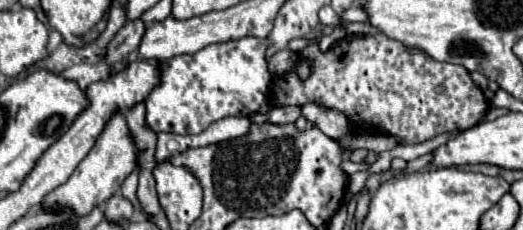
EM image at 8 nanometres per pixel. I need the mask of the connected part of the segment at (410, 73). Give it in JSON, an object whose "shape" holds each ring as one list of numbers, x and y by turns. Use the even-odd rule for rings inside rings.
{"shape":[[382,32,376,36,348,36,342,38,334,48,328,52,320,52,318,44,314,42,306,50,300,52,300,58,312,58,314,68,308,80,300,80,296,72,286,74,284,78,274,78,270,86,270,102,278,106,304,106,306,102,320,102,324,108,336,108,344,112,352,122,352,132,362,132,364,122,376,124,382,134,390,134,400,138,404,144,420,144,438,134,452,132,456,128,472,128,476,126,488,104,482,90,472,82,468,70,464,66,438,62,424,54,418,48,406,48,404,44,384,36]]}

